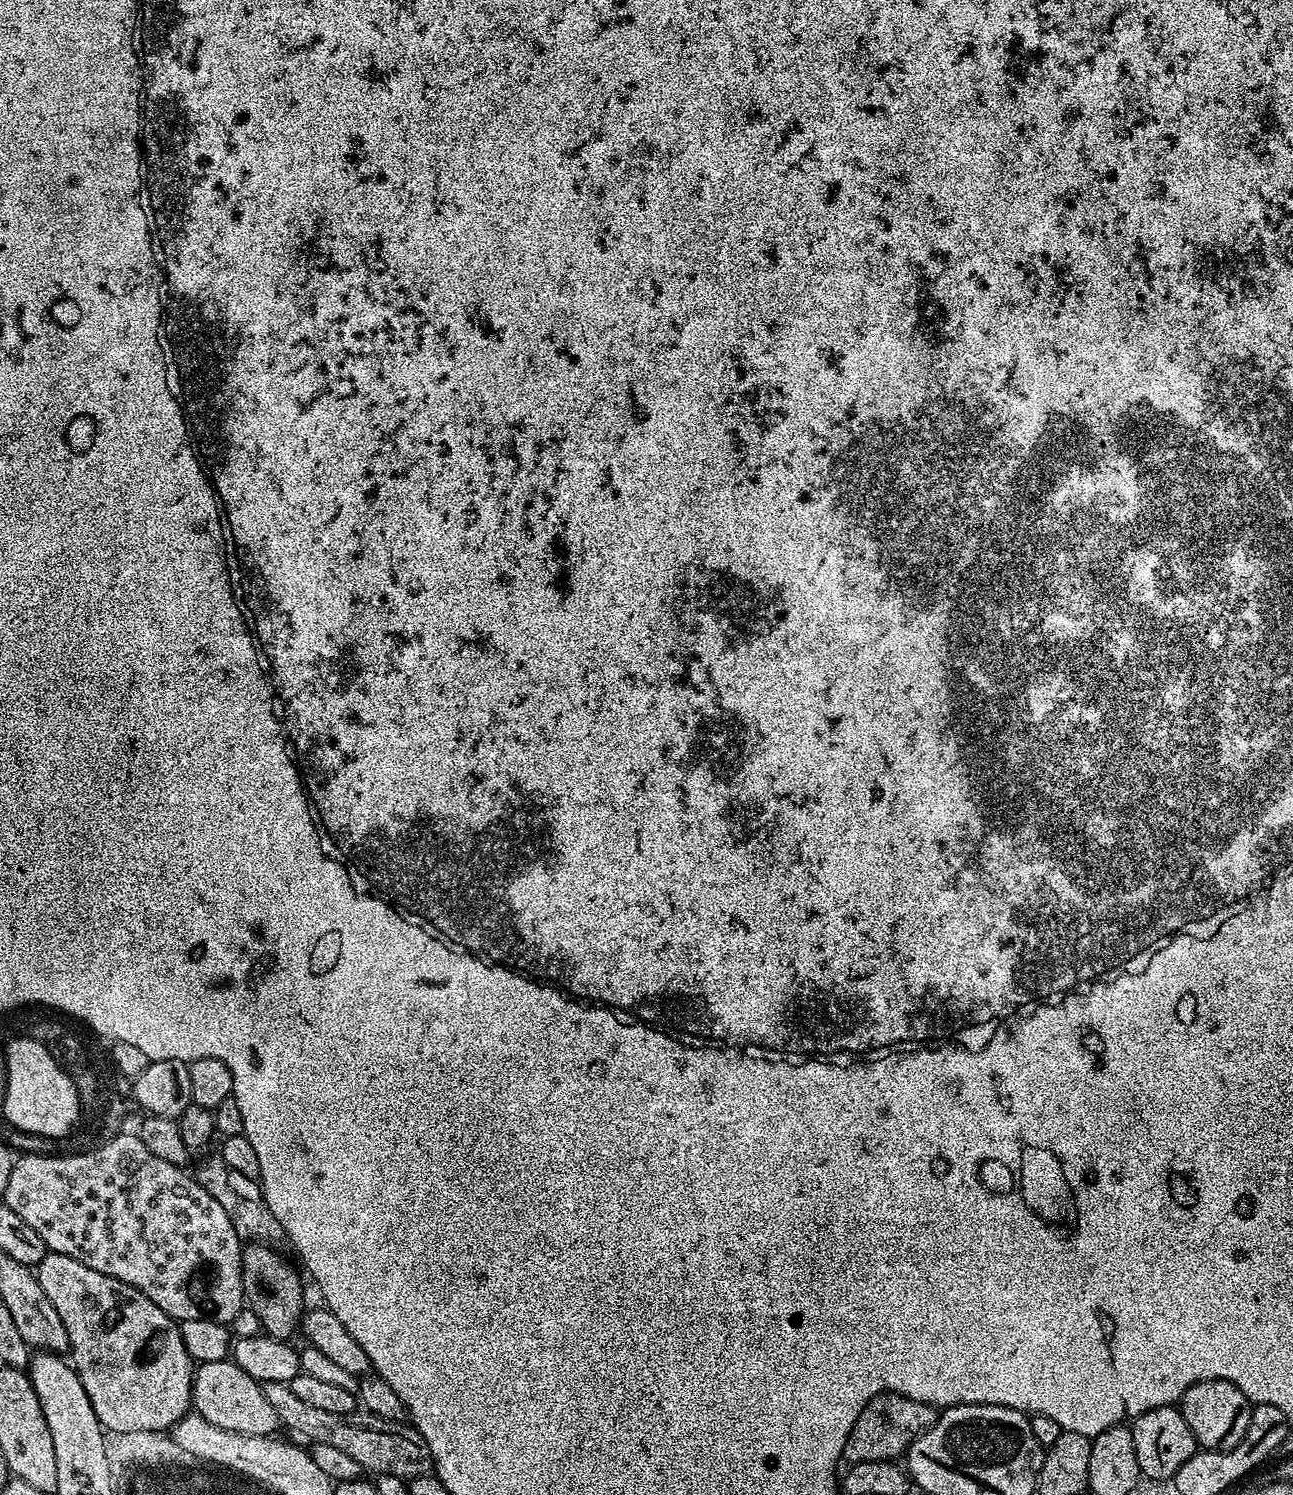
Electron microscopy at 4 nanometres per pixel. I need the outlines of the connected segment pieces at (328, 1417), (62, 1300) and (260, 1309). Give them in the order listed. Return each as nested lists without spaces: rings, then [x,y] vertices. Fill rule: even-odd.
[[[264,1382],[263,1393],[274,1406],[274,1414],[278,1414],[281,1425],[300,1436],[305,1436],[312,1444],[325,1444],[342,1450],[342,1454],[350,1454],[354,1462],[365,1472],[371,1474],[394,1474],[411,1478],[427,1476],[433,1471],[430,1446],[426,1446],[426,1438],[418,1434],[416,1429],[398,1420],[378,1418],[373,1412],[357,1410],[350,1414],[330,1414],[315,1406],[308,1405],[305,1400],[294,1395],[291,1383]]]
[[[48,1252],[34,1268],[46,1298],[58,1310],[58,1318],[66,1326],[70,1360],[98,1414],[101,1425],[110,1431],[165,1431],[184,1416],[189,1415],[192,1403],[194,1361],[175,1335],[168,1336],[170,1317],[146,1294],[118,1278],[98,1274],[90,1266],[82,1266],[74,1258]]]
[[[248,1242],[243,1245],[240,1261],[244,1271],[244,1294],[254,1314],[262,1318],[263,1335],[291,1341],[292,1335],[298,1332],[298,1325],[306,1308],[304,1288],[296,1273],[297,1265],[292,1265],[282,1253],[275,1252],[272,1248],[275,1247],[264,1242]]]

